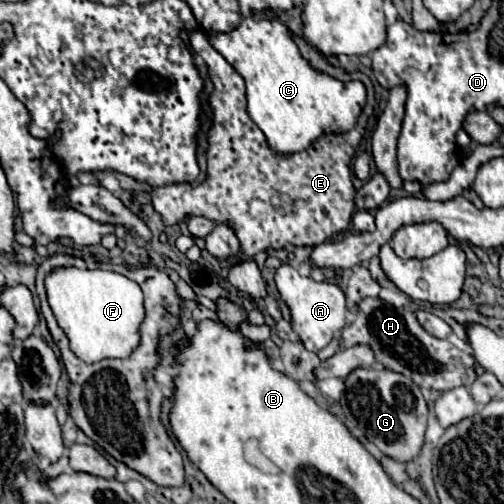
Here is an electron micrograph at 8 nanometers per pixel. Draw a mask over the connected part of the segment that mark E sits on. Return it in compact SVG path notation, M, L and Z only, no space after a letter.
M204 30L190 34L190 48L204 58L214 84L208 98L214 112L212 126L206 134L208 178L195 188L190 183L180 183L152 190L152 206L162 216L162 222L174 226L190 216L224 222L236 232L246 258L286 246L316 246L348 230L356 194L348 164L360 144L368 112L348 132L322 134L306 150L288 158L278 156L264 142L260 128L248 118L244 78L214 50Z

